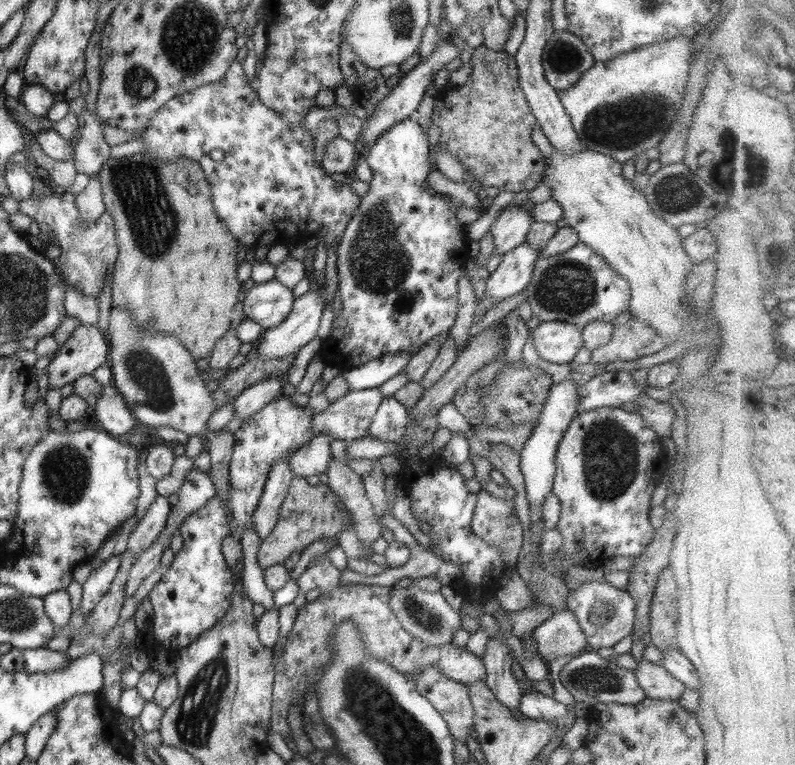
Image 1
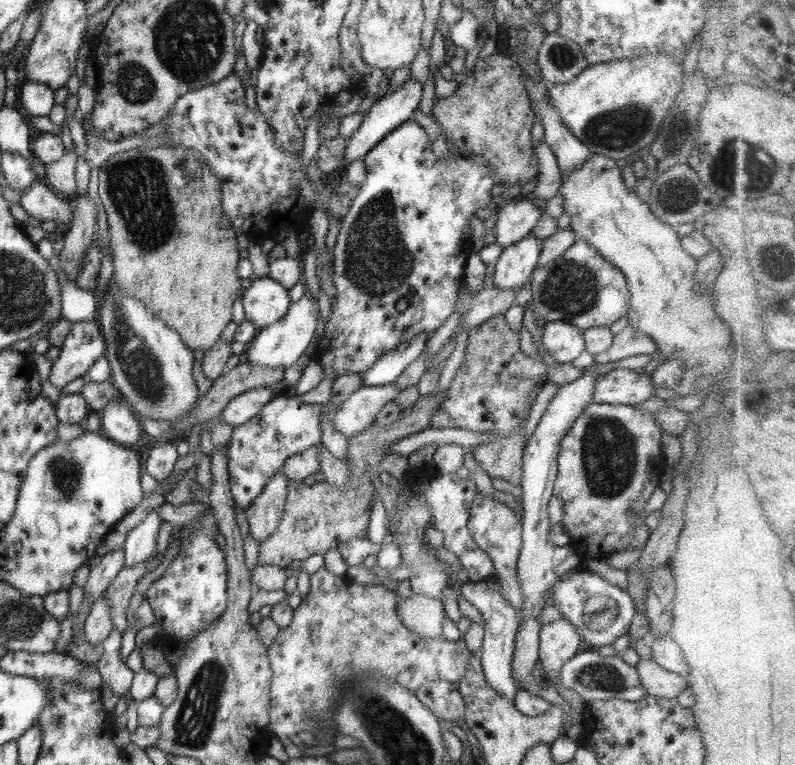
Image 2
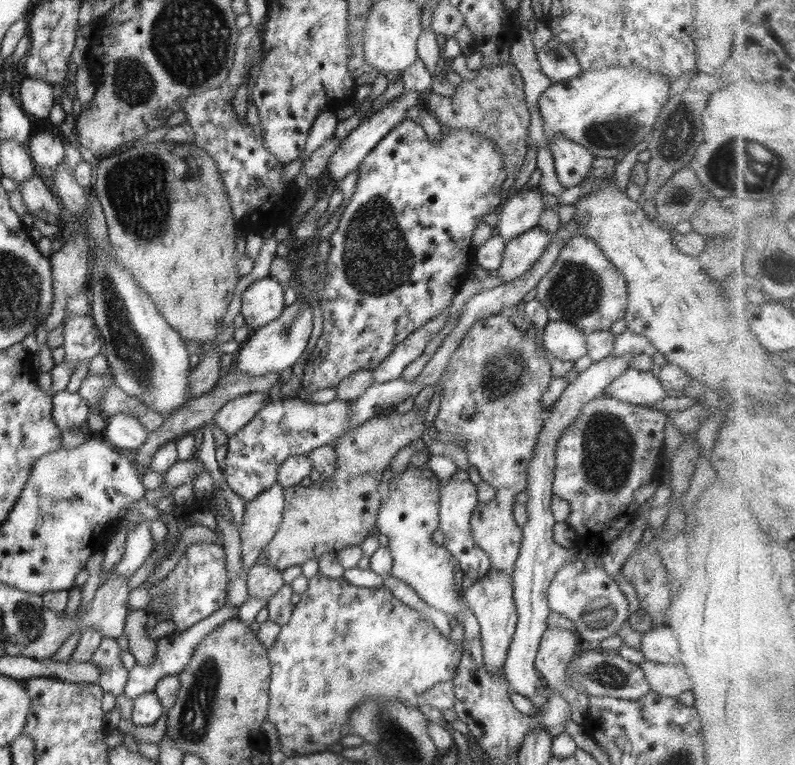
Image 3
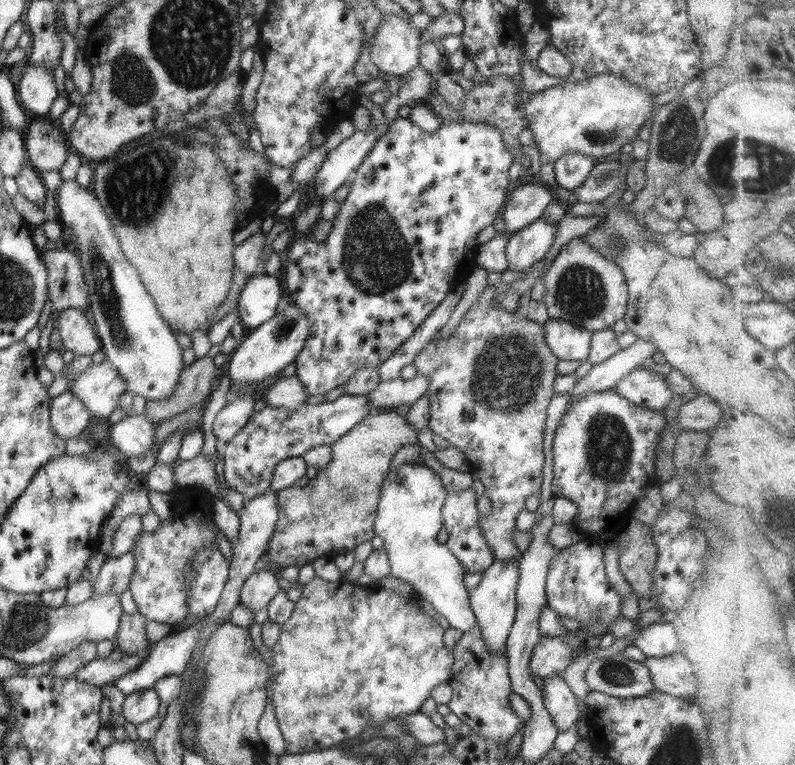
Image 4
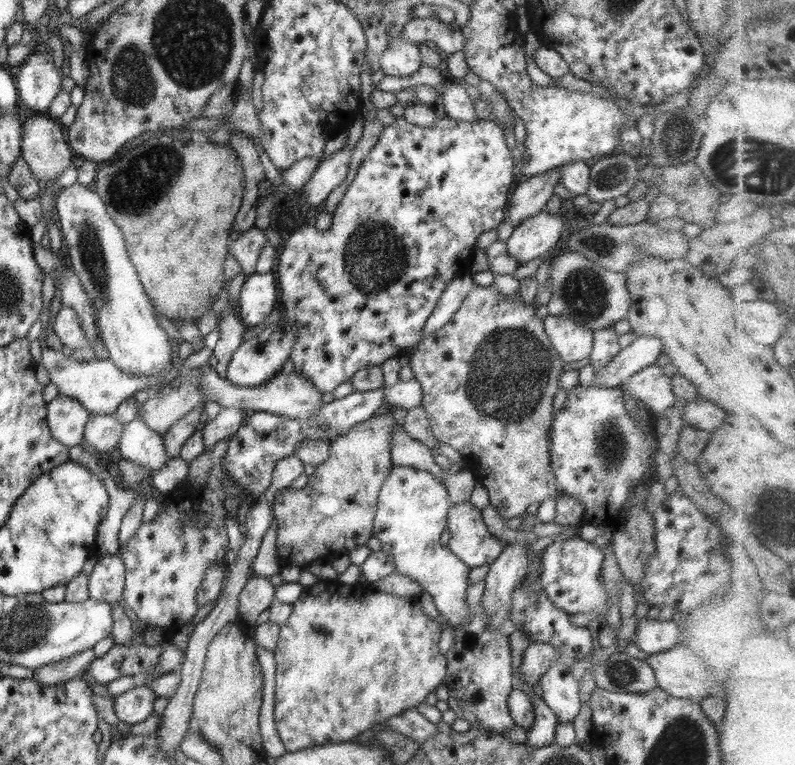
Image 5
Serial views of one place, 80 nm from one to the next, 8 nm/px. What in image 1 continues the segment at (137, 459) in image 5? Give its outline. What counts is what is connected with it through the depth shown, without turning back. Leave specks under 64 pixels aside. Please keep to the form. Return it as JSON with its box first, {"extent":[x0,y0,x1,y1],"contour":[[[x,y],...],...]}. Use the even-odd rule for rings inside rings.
{"extent":[94,383,134,441],"contour":[[[113,383],[104,386],[94,408],[96,425],[122,441],[128,440],[134,430],[134,416],[128,408],[124,397],[115,388]]]}

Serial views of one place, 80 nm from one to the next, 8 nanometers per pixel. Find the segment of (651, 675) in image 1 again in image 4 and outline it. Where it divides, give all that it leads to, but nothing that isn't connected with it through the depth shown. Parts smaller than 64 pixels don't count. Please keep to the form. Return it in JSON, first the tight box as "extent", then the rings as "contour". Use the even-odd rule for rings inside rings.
{"extent":[643,652,697,698],"contour":[[[681,652],[662,658],[647,657],[643,663],[649,668],[656,689],[676,698],[697,696],[695,666]]]}

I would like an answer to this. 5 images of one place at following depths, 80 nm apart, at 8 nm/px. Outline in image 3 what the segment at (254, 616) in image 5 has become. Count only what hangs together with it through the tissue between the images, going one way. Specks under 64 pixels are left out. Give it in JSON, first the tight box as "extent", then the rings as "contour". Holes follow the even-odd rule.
{"extent":[246,563,285,599],"contour":[[[257,563],[246,573],[246,589],[250,598],[268,599],[268,597],[275,596],[285,584],[282,571],[272,566]]]}

